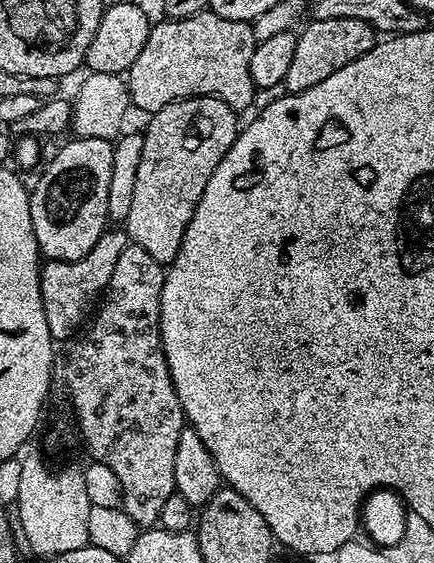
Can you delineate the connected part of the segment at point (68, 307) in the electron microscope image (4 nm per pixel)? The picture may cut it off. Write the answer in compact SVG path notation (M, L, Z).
M114 226L103 232L96 246L92 246L92 250L84 254L84 258L73 262L46 260L41 265L38 277L40 294L44 302L44 318L48 318L48 330L54 341L62 342L66 339L69 341L75 335L73 332L87 323L88 317L95 311L95 301L105 292L112 278L112 270L116 270L116 262L129 244L131 244L130 236L125 227Z

